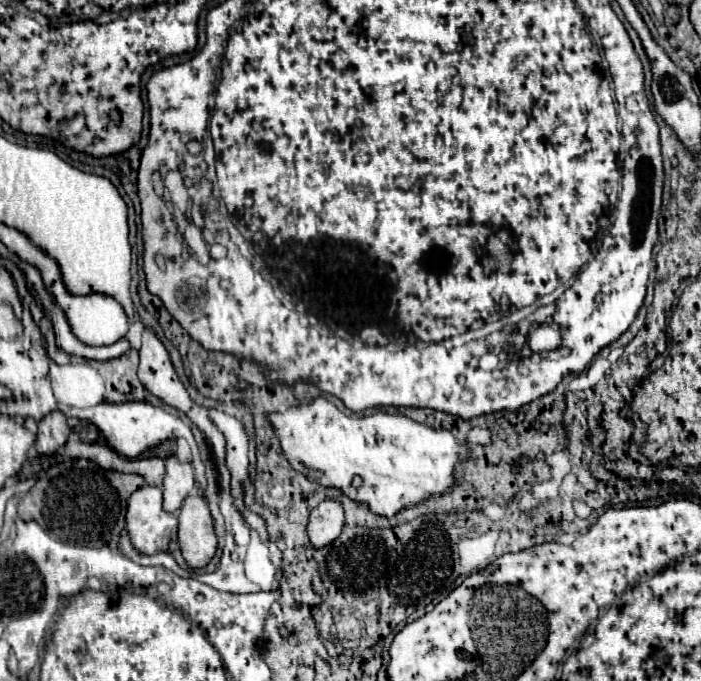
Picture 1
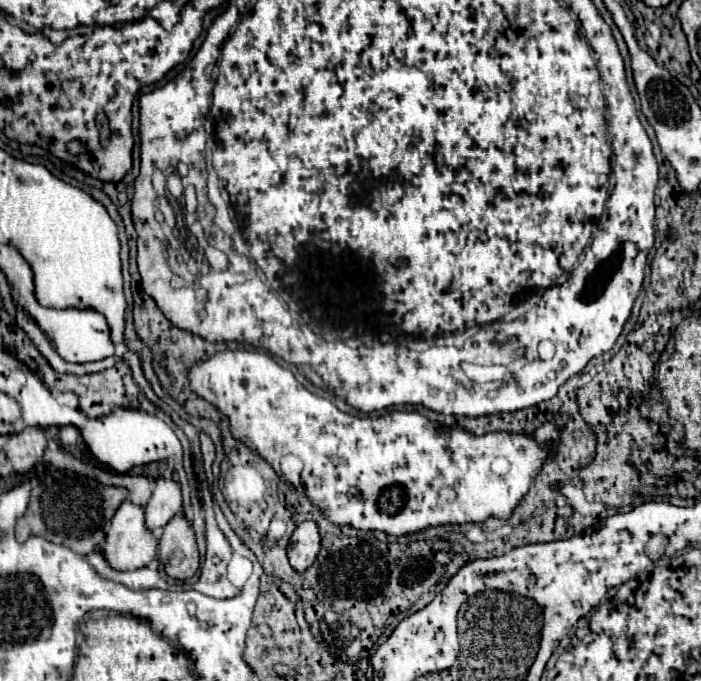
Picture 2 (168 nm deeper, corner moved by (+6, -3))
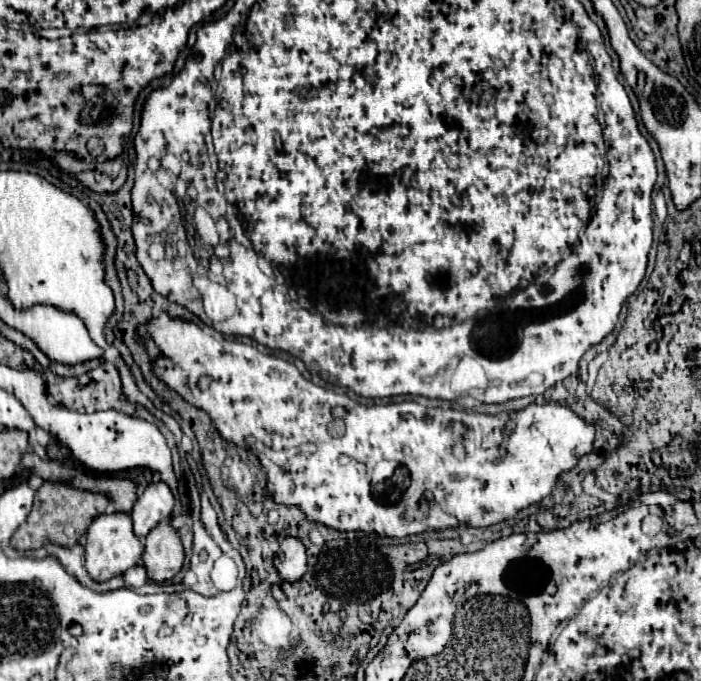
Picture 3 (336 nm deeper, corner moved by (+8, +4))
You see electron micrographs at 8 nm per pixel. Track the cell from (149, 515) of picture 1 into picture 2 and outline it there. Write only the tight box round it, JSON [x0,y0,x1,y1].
[103,500,157,570]

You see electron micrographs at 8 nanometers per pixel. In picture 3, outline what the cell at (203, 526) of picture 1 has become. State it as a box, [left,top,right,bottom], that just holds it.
[143,519,185,583]

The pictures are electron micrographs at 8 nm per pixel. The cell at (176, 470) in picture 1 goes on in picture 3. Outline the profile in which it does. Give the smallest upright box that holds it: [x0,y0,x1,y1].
[131,481,175,537]

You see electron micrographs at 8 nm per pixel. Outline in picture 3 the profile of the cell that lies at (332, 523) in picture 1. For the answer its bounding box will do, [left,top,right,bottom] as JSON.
[275,537,307,581]

